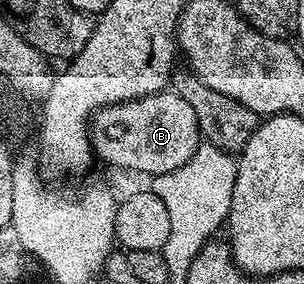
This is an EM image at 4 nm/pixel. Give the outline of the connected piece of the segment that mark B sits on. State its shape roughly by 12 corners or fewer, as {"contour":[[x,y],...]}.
{"contour":[[162,92],[92,115],[93,153],[156,176],[202,145],[191,104]]}

